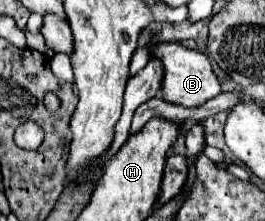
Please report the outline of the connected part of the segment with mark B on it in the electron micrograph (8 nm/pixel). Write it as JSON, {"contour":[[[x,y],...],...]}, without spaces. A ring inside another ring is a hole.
{"contour":[[[164,41],[160,45],[154,45],[152,51],[154,57],[160,57],[164,61],[164,81],[162,81],[162,97],[170,103],[182,105],[182,107],[200,107],[208,99],[220,95],[222,85],[212,69],[210,59],[196,49],[186,49],[178,41]]]}

